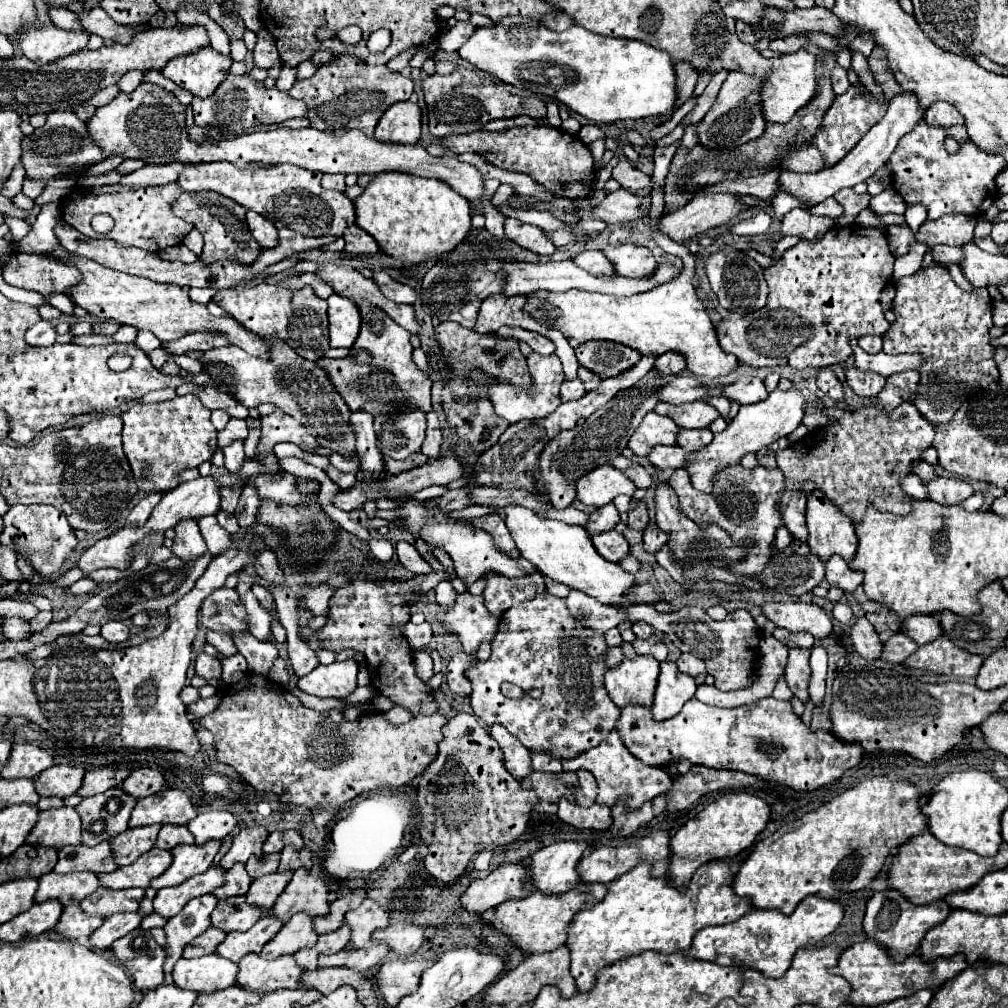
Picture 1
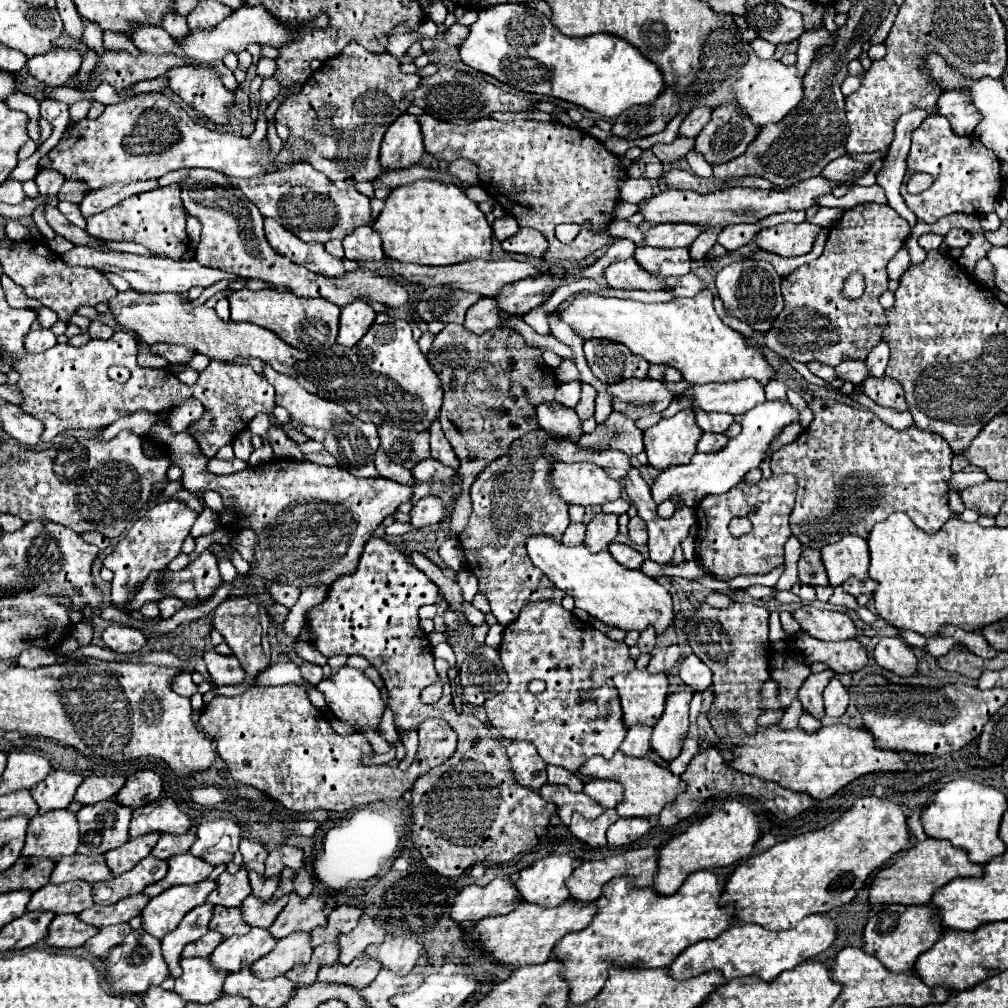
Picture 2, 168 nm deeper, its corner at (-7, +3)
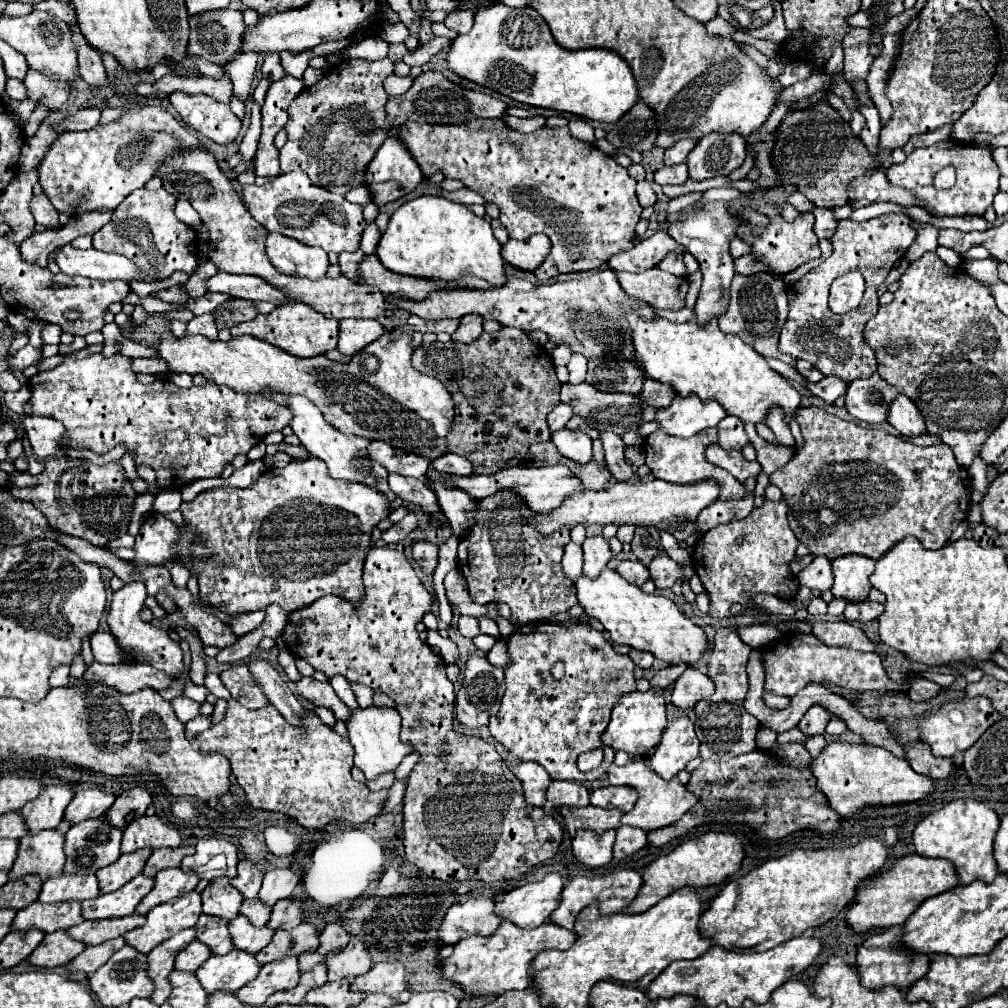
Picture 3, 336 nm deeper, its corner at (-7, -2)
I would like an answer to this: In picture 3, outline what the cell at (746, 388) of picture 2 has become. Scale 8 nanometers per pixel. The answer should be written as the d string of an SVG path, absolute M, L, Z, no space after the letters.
M676 395L670 407L658 409L656 421L664 431L678 437L692 437L702 429L718 425L726 411L716 401L702 401L698 395Z

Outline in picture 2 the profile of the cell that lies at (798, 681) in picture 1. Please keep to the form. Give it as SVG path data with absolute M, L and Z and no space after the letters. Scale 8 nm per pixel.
M822 672L822 674L810 674L808 682L804 682L804 686L800 688L800 702L804 706L804 712L812 714L814 718L822 718L824 716L824 702L822 702L822 692L826 688L826 684L830 682L830 678L834 676L834 672Z

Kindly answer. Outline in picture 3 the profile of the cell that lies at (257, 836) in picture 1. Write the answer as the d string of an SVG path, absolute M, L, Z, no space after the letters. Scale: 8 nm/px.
M240 859L238 863L238 875L230 879L230 883L248 899L258 897L260 883L262 883L262 871L250 861L250 859Z

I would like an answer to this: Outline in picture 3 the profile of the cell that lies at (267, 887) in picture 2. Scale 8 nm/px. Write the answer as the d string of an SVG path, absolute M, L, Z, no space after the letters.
M258 897L256 899L244 899L244 903L240 907L240 913L246 915L248 919L252 919L254 925L266 925L270 911L272 911L272 907L266 905L264 901L260 901Z

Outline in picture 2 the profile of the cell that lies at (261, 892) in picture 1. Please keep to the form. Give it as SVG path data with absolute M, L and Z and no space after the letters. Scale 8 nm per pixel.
M248 896L240 910L242 910L242 920L248 926L256 926L256 928L270 928L272 922L276 920L276 916L280 914L280 910L286 906L286 898L274 900L274 902L262 902L256 896Z

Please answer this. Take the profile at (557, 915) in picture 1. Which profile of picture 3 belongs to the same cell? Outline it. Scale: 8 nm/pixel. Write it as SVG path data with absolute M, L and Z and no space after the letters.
M504 921L496 933L488 937L468 937L454 945L454 953L444 961L442 971L444 977L452 983L462 985L472 995L488 995L488 993L504 993L508 989L526 989L532 985L530 979L530 963L534 957L548 949L568 949L576 943L576 933L568 931L552 921L542 923L540 927L526 929L516 927L514 923Z

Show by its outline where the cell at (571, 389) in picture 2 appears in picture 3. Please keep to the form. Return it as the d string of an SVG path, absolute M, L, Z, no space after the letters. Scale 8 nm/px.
M558 403L550 413L548 413L548 427L550 431L558 431L562 429L568 419L572 417L572 407L568 407L568 403Z

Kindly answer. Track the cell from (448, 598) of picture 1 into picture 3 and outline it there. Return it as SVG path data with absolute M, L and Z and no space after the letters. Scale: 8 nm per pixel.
M480 617L478 619L478 625L480 625L480 633L488 633L488 635L492 635L492 637L500 637L500 631L498 631L498 625L496 625L496 621L492 621L490 617Z

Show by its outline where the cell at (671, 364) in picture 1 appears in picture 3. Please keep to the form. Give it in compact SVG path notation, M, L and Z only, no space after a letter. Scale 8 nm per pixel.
M646 379L644 381L644 389L642 393L646 403L654 405L654 407L668 407L668 403L672 403L672 399L676 397L676 391L670 383L660 383L660 381L654 381L654 379Z

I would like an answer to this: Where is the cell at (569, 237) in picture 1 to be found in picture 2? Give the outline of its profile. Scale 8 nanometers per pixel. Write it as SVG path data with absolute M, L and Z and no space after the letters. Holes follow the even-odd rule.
M430 114L418 116L424 150L430 156L436 156L444 162L454 162L458 158L466 158L478 168L478 178L484 190L502 204L502 208L512 214L520 226L536 228L544 232L548 240L548 250L542 256L548 264L578 264L580 260L594 254L598 248L612 244L612 236L606 234L608 224L614 220L614 208L620 202L620 184L626 180L626 168L618 164L618 156L608 152L604 144L592 138L588 132L578 128L568 128L556 120L550 122L534 122L534 120L518 120L518 122L498 122L494 118L480 118L466 126L448 124L432 118ZM562 222L580 224L580 234L570 242L562 244L554 236L554 228Z

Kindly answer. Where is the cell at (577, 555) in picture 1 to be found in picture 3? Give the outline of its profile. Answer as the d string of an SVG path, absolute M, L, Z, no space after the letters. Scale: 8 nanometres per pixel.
M604 567L602 575L598 575L596 579L588 579L588 575L580 575L574 581L574 587L576 587L578 603L584 609L584 613L588 617L598 619L614 643L630 645L632 649L640 649L640 651L650 651L654 657L670 665L680 661L692 665L706 651L708 639L702 627L694 625L688 617L684 617L668 597L644 593L638 585L624 581L610 567Z

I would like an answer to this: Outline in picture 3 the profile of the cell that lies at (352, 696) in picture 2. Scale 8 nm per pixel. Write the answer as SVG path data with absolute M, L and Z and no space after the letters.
M356 707L350 711L350 717L344 721L348 729L348 737L352 747L356 749L354 755L354 765L366 775L366 779L374 779L376 775L384 771L394 771L400 761L412 753L412 749L400 741L400 715L394 707Z

